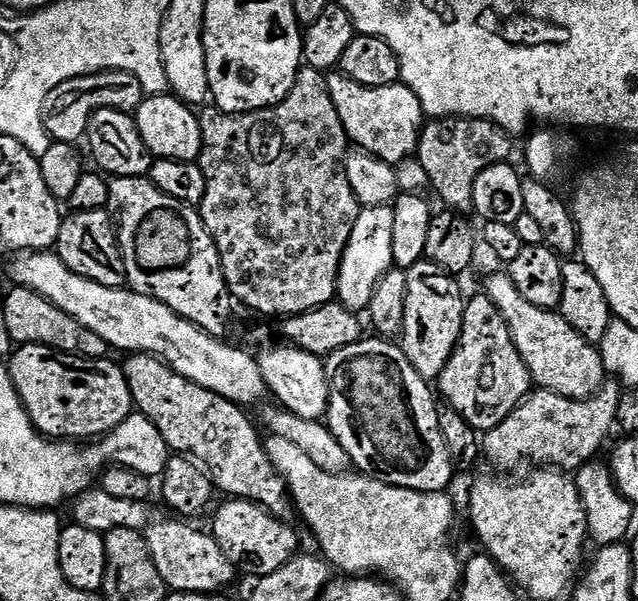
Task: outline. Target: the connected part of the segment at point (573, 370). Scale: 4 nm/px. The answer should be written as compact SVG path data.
M509 272L492 274L484 285L484 292L492 303L496 303L500 315L504 315L516 343L516 351L520 351L520 359L524 359L530 380L538 389L547 389L550 393L564 395L573 401L587 401L607 384L608 374L599 346L584 339L584 335L573 329L561 313L532 307L532 303L528 303L528 299L516 291Z

